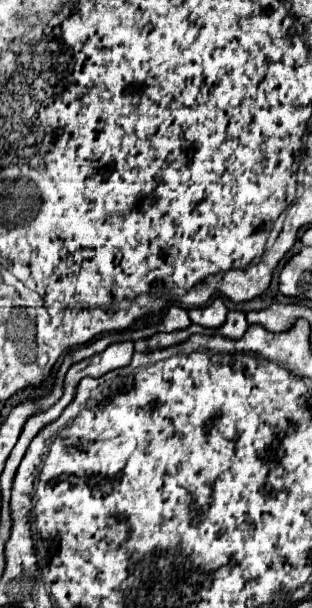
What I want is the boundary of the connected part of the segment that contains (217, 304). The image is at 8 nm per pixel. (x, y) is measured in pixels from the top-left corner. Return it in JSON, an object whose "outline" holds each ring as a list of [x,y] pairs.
{"outline":[[[214,298],[208,306],[204,308],[190,308],[188,310],[190,314],[190,320],[200,324],[200,326],[206,326],[206,328],[218,328],[220,324],[224,324],[226,320],[226,306],[222,302],[222,298]]]}

